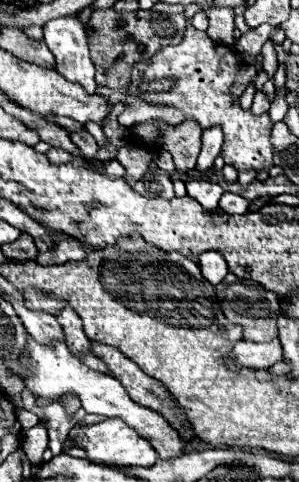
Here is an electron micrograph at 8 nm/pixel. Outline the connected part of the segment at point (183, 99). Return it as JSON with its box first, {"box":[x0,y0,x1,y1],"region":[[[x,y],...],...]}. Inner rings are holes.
{"box":[126,22,274,172],"region":[[[188,22],[180,44],[164,46],[152,58],[140,60],[132,66],[130,84],[126,92],[154,106],[168,106],[180,110],[184,114],[184,120],[188,118],[196,120],[202,126],[202,130],[220,126],[224,132],[224,144],[220,156],[224,158],[226,164],[234,166],[238,172],[248,172],[248,170],[268,172],[274,166],[272,164],[274,146],[270,142],[272,120],[268,112],[254,116],[252,110],[244,110],[240,102],[236,102],[232,94],[232,86],[236,82],[236,76],[240,74],[240,68],[242,68],[242,60],[234,48],[212,42],[212,38],[206,32],[196,30],[192,22]],[[162,78],[174,78],[174,86],[168,92],[140,90],[142,82],[152,82]]]}

